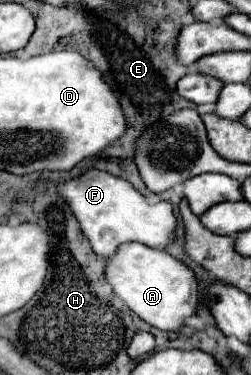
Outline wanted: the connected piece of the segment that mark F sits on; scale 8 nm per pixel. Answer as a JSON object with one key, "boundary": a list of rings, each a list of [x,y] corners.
{"boundary":[[[89,169],[77,179],[59,183],[57,195],[65,201],[97,255],[111,257],[111,253],[115,253],[115,249],[127,241],[139,241],[153,249],[163,249],[173,239],[177,221],[171,203],[147,203],[145,197],[129,181],[111,173]]]}

